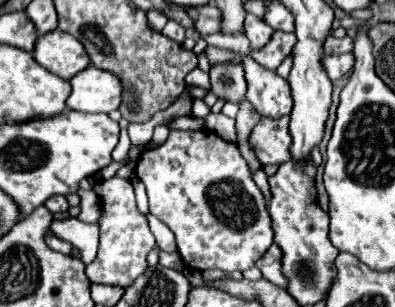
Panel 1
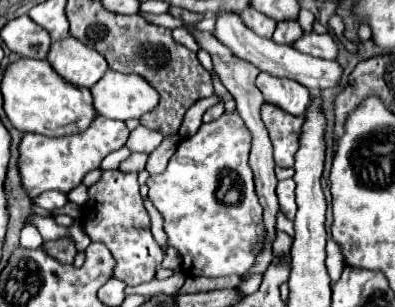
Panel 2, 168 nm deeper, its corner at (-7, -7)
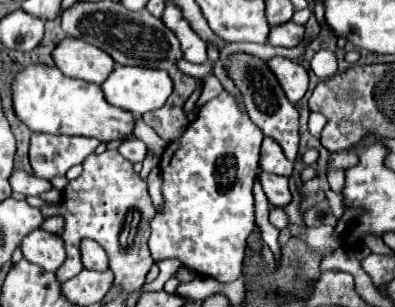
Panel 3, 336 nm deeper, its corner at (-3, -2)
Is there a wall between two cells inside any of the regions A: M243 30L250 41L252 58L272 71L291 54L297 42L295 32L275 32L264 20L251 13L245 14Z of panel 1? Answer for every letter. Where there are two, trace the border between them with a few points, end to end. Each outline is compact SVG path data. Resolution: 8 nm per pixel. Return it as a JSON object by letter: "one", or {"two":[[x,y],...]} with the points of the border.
{"A":{"two":[[275,32],[271,35],[271,39],[261,48],[251,50]]}}

